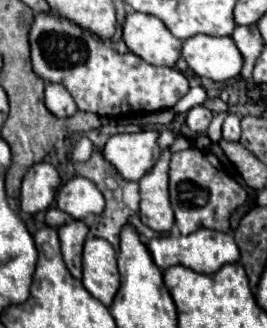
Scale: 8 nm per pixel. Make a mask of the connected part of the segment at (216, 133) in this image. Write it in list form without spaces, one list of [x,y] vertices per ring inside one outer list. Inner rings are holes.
[[[228,111],[218,113],[218,115],[210,122],[206,133],[213,143],[218,143],[218,141],[222,139],[222,123],[224,123],[226,115],[228,115]]]

